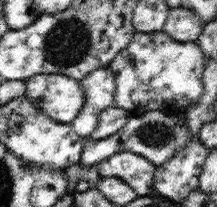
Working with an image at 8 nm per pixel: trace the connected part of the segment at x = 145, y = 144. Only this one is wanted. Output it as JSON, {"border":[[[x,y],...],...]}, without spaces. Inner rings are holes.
{"border":[[[150,111],[130,116],[127,123],[112,136],[100,140],[85,138],[80,155],[80,166],[97,167],[97,164],[107,160],[113,154],[130,151],[148,159],[156,167],[161,166],[161,164],[168,163],[178,150],[182,150],[188,144],[190,131],[184,122],[186,120],[180,117],[180,113],[169,115],[162,111]]]}

